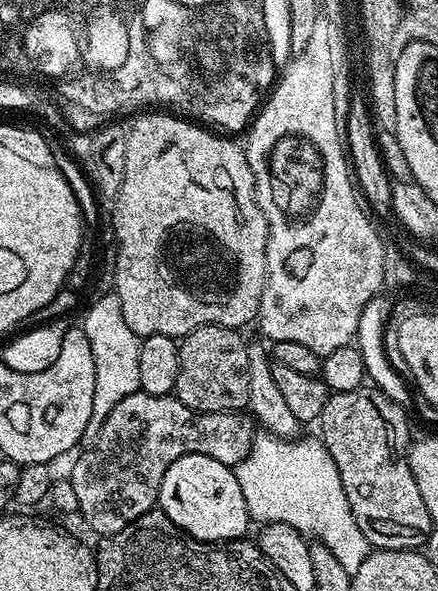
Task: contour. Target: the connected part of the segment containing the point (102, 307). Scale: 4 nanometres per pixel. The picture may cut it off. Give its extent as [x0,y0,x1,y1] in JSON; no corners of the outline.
[83,293,142,441]

